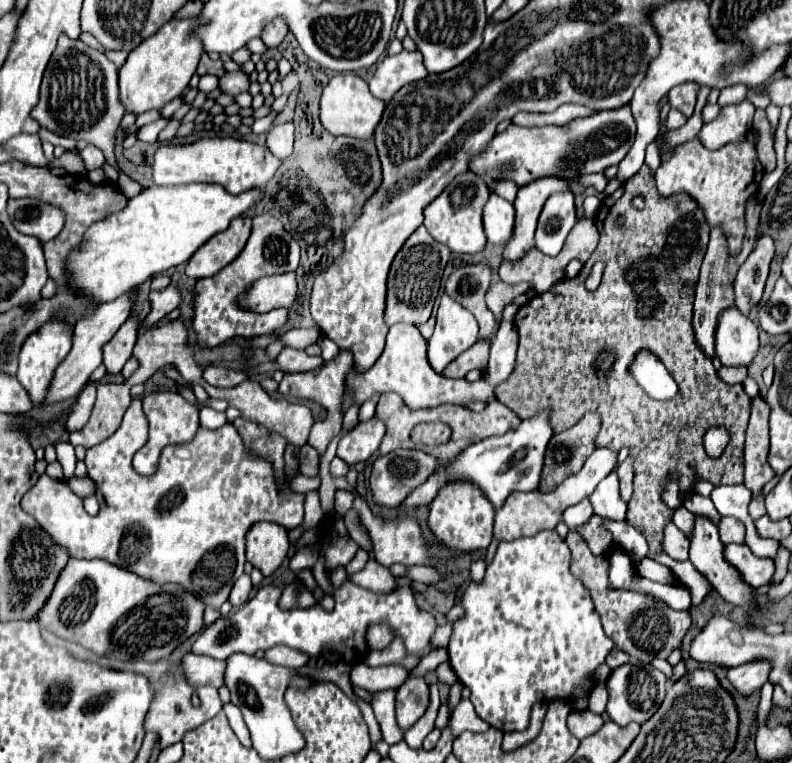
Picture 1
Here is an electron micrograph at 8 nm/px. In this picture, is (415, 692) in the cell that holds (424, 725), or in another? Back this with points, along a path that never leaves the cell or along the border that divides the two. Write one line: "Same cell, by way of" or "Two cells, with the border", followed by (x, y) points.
Two cells, with the border (403, 732), (405, 732), (407, 729), (410, 729), (427, 712), (427, 709), (430, 705), (429, 686)

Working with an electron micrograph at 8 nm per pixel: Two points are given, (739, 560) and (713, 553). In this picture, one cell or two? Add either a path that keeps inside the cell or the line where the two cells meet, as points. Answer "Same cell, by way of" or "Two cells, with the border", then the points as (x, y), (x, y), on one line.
Two cells, with the border (725, 544), (723, 553), (725, 561), (729, 563), (731, 567), (734, 567), (734, 570), (738, 571), (738, 576), (742, 580)

